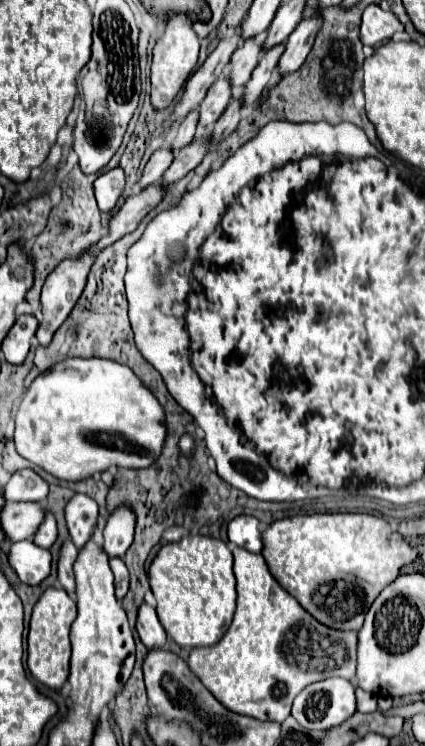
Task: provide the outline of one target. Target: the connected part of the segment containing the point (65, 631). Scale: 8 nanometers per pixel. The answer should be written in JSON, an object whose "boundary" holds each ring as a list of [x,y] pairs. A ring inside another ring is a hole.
{"boundary":[[[48,588],[34,606],[28,634],[28,670],[34,680],[42,682],[50,690],[62,690],[68,680],[70,668],[70,626],[76,620],[76,602],[58,588]]]}

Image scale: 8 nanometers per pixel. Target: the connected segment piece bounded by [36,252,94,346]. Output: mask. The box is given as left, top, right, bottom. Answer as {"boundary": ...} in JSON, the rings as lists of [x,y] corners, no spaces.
{"boundary":[[[88,252],[88,256],[82,256],[80,260],[64,260],[64,264],[60,264],[48,276],[40,298],[44,320],[36,332],[40,346],[48,346],[56,330],[68,318],[70,310],[74,308],[76,300],[84,290],[92,262],[94,262],[94,252]]]}

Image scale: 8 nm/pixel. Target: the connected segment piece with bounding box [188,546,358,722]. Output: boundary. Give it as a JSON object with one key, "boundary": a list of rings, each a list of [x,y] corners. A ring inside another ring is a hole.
{"boundary":[[[232,546],[234,554],[234,574],[236,574],[236,588],[238,588],[238,606],[234,620],[220,640],[220,644],[212,648],[194,648],[190,650],[188,666],[190,670],[202,680],[212,694],[228,706],[232,712],[240,712],[258,720],[276,720],[284,722],[290,716],[292,700],[298,692],[302,692],[308,684],[326,680],[326,678],[346,678],[356,684],[356,646],[358,646],[358,632],[334,630],[304,612],[300,602],[290,596],[270,574],[270,568],[262,554],[252,554],[244,548]]]}

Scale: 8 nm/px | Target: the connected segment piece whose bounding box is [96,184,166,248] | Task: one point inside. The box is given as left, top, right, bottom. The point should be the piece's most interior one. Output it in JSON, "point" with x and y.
{"point":[137,206]}

